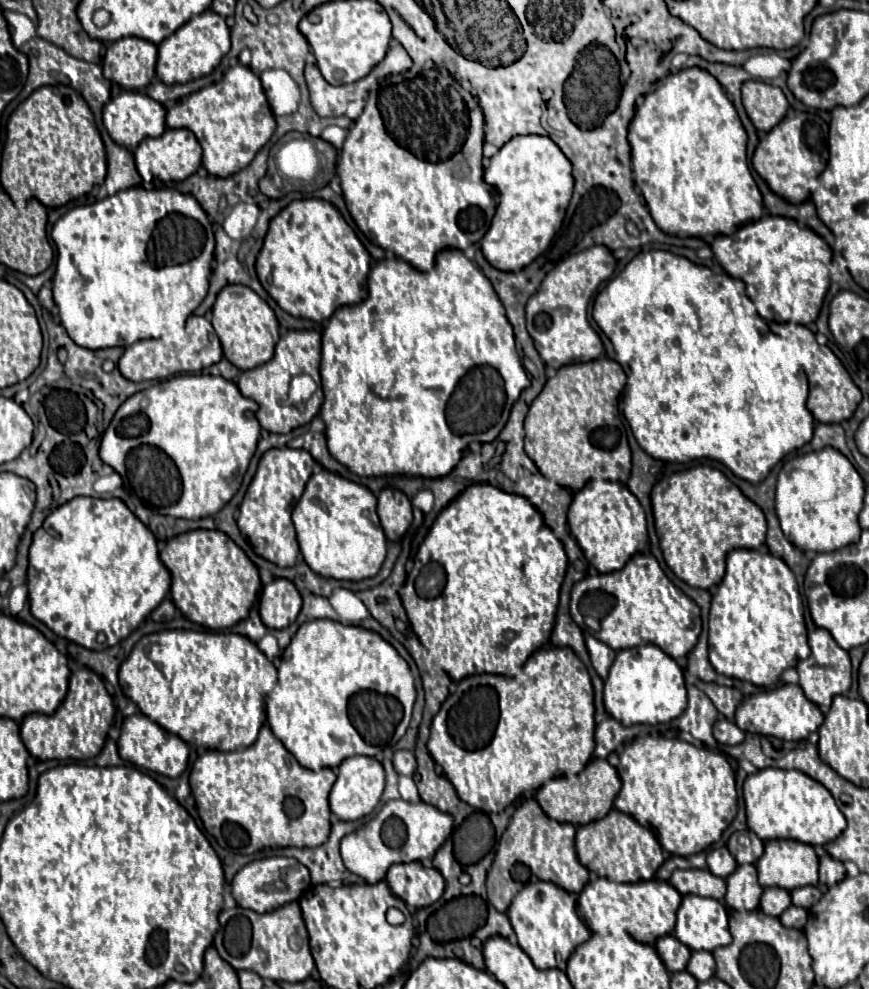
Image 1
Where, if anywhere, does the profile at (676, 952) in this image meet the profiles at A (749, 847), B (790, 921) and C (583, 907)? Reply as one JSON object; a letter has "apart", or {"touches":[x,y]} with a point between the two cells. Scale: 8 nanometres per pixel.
{"A":"apart","B":"apart","C":{"touches":[660,937]}}

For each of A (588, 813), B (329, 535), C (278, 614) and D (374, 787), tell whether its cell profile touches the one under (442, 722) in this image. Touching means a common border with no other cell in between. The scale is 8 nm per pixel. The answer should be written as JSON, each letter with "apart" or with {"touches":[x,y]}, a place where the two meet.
{"A":{"touches":[563,777]},"B":"apart","C":"apart","D":"apart"}

